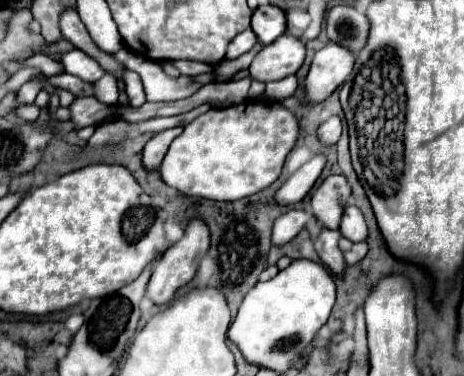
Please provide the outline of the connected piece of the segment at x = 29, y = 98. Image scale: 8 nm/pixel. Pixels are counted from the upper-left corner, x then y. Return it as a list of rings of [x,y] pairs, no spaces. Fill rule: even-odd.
[[[26,82],[20,90],[18,90],[18,104],[32,104],[36,94],[40,90],[40,84],[36,82]]]

